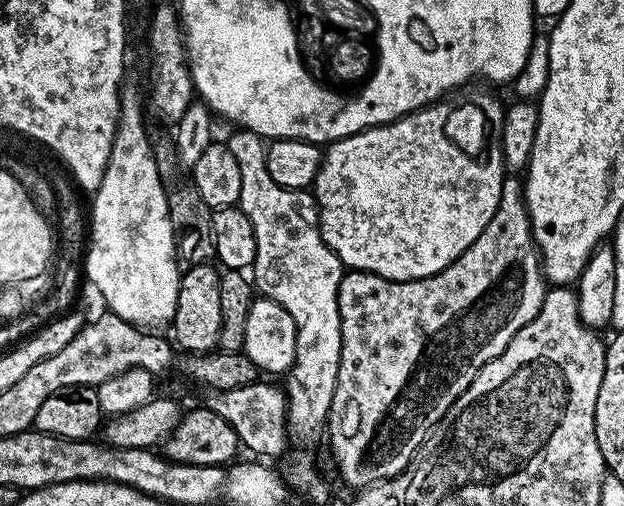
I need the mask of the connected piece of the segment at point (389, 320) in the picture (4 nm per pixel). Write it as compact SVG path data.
M508 177L504 181L504 196L500 199L494 217L478 233L474 245L466 249L449 267L442 269L436 275L425 279L383 279L369 271L349 270L342 277L338 289L338 305L340 306L340 328L342 329L342 357L338 361L338 385L334 389L334 401L328 410L326 436L332 446L332 455L336 458L336 467L340 470L340 479L348 487L363 489L373 483L382 483L385 479L395 479L408 467L408 462L414 453L427 439L429 431L433 430L443 420L444 414L458 401L460 394L468 388L470 381L478 377L478 373L494 357L498 357L510 345L513 337L524 328L540 311L544 300L546 280L544 268L536 242L532 236L532 226L528 216L528 206L524 200L524 184L519 178Z

